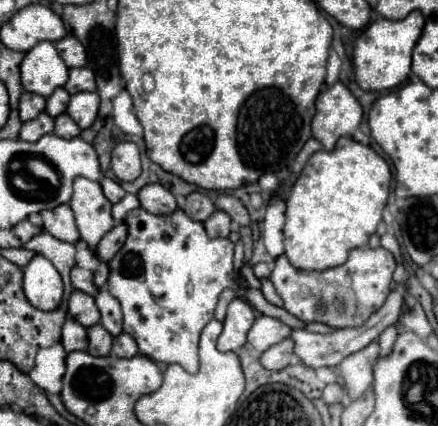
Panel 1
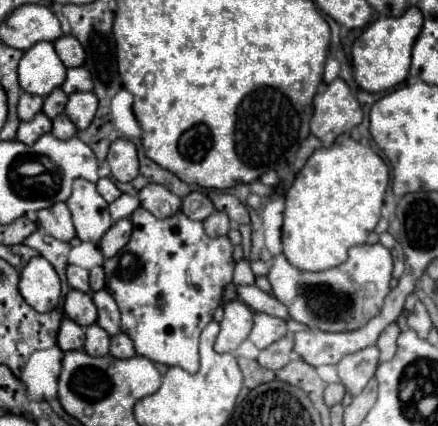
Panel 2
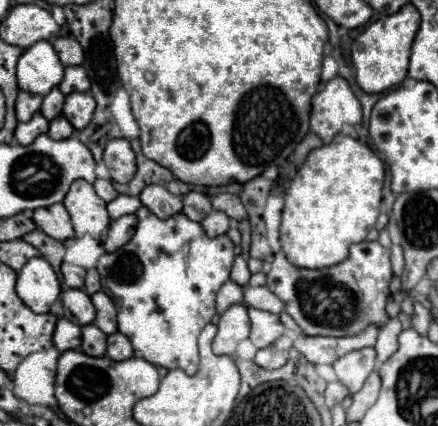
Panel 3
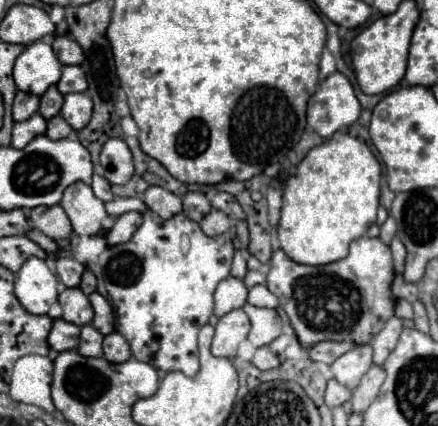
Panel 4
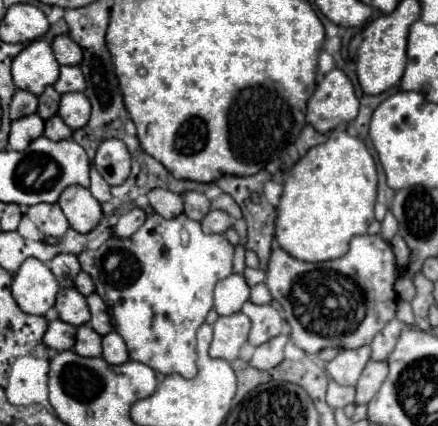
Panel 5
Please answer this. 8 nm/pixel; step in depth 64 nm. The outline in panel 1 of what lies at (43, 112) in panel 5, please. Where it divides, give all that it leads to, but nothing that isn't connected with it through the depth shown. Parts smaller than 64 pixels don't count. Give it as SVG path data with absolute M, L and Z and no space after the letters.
M56 88L54 94L48 98L46 102L46 112L56 118L60 114L66 112L66 106L68 106L68 100L70 100L70 94L64 90L64 88Z

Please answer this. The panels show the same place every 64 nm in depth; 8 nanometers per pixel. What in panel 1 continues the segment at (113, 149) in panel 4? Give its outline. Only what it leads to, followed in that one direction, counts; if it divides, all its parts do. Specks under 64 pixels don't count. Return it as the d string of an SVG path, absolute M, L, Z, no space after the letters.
M120 142L112 152L112 170L122 182L132 182L140 176L140 150L134 142Z

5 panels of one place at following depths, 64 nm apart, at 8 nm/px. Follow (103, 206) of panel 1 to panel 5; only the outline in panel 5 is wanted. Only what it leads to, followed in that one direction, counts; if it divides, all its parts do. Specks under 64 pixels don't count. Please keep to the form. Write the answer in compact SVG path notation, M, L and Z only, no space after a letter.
M78 184L68 186L62 192L58 204L66 214L70 226L80 234L88 234L90 230L94 230L104 216L102 204L88 192L88 188L80 188Z

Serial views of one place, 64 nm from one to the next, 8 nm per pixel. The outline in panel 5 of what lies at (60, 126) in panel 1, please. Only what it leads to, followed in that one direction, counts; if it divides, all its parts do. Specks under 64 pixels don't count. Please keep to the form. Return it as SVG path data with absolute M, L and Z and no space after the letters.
M52 116L52 120L46 122L44 136L50 138L50 140L64 140L64 138L72 138L72 128L68 128L60 116Z

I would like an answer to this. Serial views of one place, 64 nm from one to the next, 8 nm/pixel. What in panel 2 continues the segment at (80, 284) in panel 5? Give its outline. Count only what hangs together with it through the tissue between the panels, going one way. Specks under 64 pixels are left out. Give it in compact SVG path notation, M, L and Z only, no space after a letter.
M96 266L96 268L90 270L90 288L94 292L104 288L104 268L102 266Z

